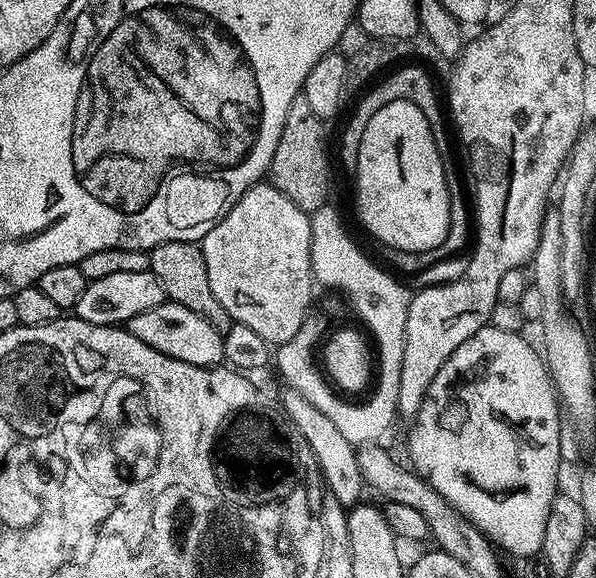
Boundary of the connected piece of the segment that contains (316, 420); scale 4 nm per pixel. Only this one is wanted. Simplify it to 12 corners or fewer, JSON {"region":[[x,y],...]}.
{"region":[[290,386],[283,408],[320,468],[330,497],[360,503],[355,446]]}

